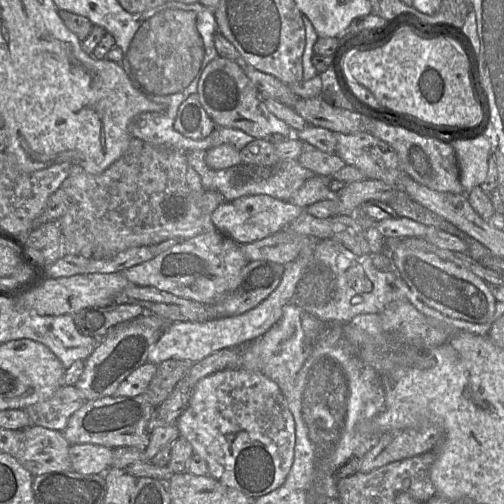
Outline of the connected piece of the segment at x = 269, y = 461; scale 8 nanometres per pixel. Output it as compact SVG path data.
M234 368L202 378L176 424L180 436L207 462L208 475L249 496L258 498L279 488L290 472L294 460L295 420L280 387L261 372Z

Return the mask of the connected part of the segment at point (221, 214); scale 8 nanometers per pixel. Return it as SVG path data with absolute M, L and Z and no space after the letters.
M253 195L223 203L213 212L212 222L217 231L242 245L262 240L287 228L304 212L305 208L289 202L268 195Z

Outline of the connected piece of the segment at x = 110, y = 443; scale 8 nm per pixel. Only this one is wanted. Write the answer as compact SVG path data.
M144 393L133 397L112 395L90 400L73 413L62 433L70 445L95 444L110 449L122 446L146 448L150 440L147 426L154 409Z

